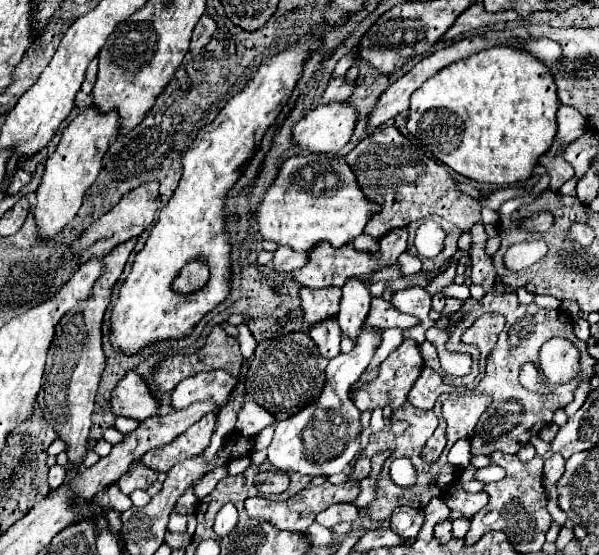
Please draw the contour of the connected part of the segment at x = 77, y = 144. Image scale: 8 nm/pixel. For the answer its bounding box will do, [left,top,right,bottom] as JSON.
[33,105,119,239]

